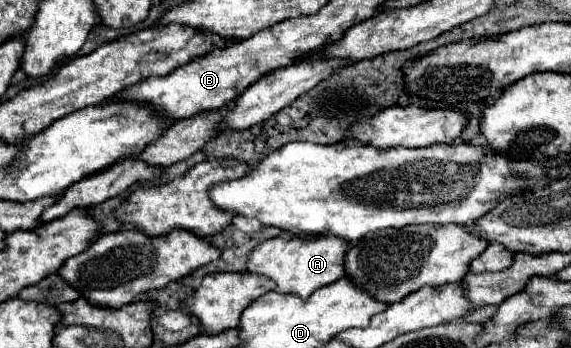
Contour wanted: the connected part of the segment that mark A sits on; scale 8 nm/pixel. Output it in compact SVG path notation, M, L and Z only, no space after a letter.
M329 235L309 237L309 239L293 237L289 241L275 237L275 239L267 239L259 243L251 251L247 259L247 271L275 281L277 293L295 293L299 297L309 297L315 289L335 283L337 279L345 275L343 257L347 249L349 249L349 243L345 243L343 239L329 239Z

